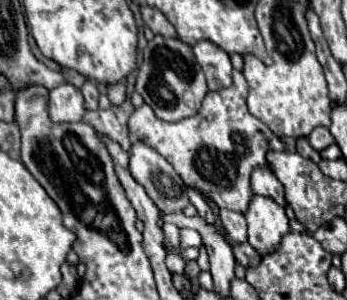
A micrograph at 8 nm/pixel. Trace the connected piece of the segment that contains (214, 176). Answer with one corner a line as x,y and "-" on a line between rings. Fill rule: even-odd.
232,71
232,85
214,93
206,93
202,107
196,115
182,119
178,123
162,121
154,115
148,105
138,107
130,121
130,133
156,149
166,157
176,173
182,177
184,185
196,193
210,197
220,209
232,209
244,213
250,199
250,173
256,167
266,167
266,151
294,151
292,145
282,143
266,123
258,121
246,107
248,83
240,71

